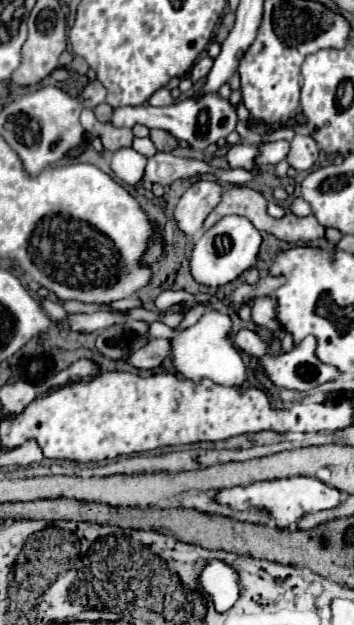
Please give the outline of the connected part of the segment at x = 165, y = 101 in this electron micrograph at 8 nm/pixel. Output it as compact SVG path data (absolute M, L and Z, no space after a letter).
M160 88L160 90L148 100L148 104L152 104L152 106L168 106L168 104L172 104L172 102L174 102L174 100L172 100L168 88Z

